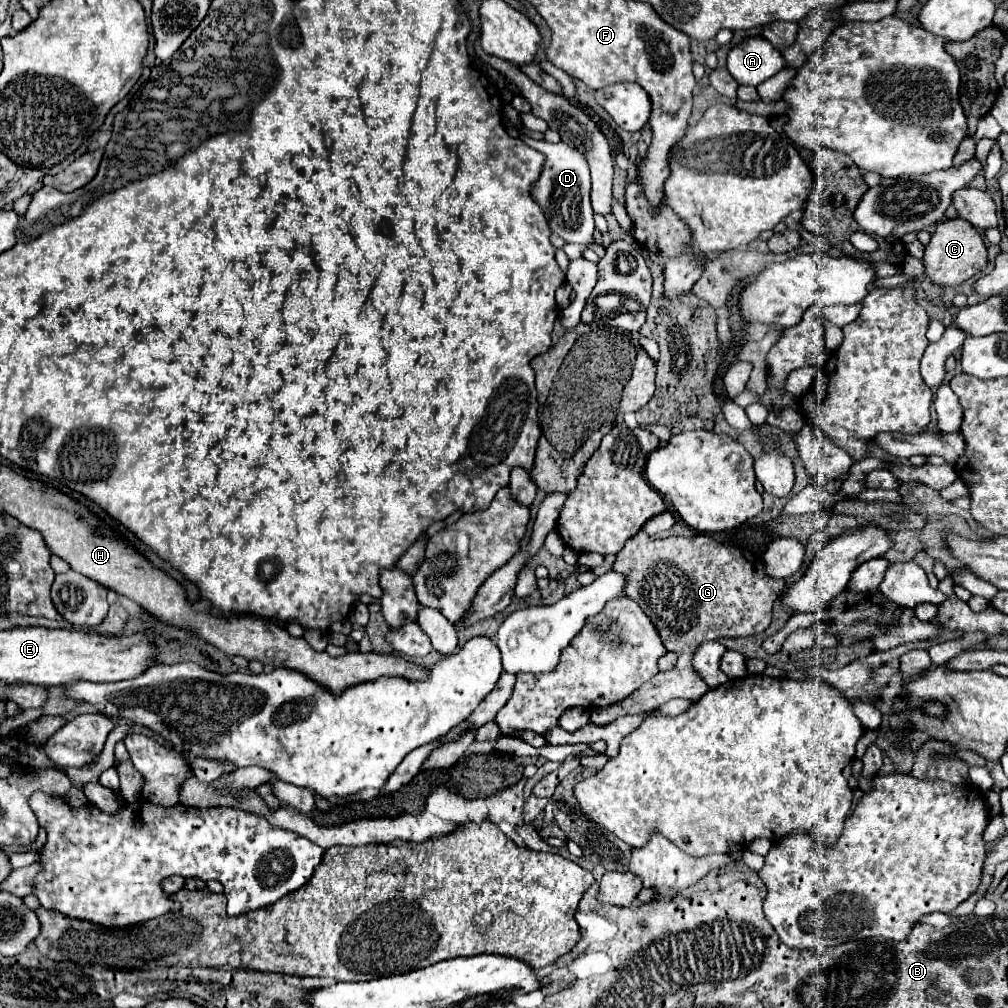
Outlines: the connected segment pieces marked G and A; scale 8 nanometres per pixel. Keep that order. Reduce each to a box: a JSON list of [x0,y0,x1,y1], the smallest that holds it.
[[591,531,785,727],[727,37,785,87]]

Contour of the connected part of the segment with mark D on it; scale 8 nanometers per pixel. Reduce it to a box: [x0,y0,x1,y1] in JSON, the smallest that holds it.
[523,137,595,243]

